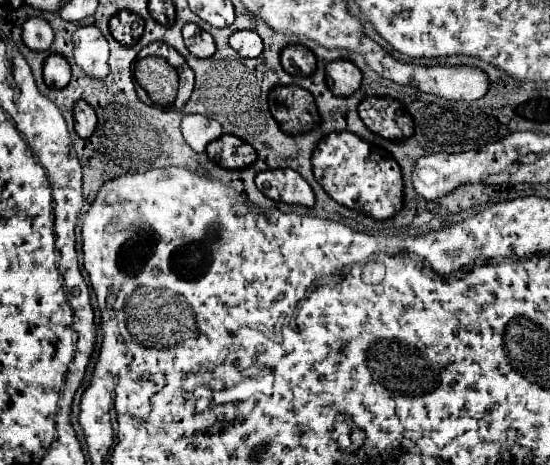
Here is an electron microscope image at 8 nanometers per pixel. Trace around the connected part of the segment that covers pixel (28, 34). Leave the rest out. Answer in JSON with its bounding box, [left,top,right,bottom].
[23,17,53,51]

